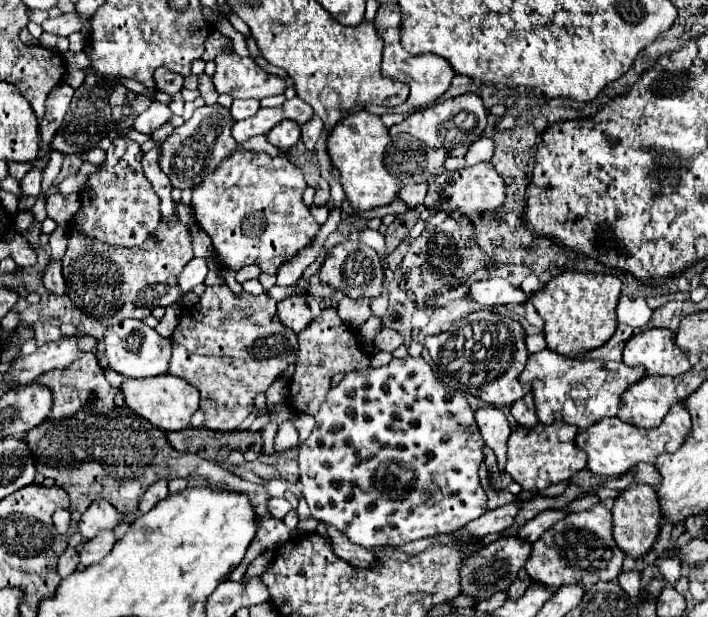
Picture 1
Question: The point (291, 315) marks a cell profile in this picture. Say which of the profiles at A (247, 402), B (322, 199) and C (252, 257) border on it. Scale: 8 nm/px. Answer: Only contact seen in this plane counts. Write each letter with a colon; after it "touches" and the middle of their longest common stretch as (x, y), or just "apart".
A: touches (283, 323)
B: apart
C: apart

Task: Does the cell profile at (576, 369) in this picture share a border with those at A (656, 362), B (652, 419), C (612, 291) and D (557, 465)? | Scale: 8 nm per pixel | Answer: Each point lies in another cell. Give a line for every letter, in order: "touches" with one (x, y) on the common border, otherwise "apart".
A: touches (636, 365)
B: touches (624, 391)
C: touches (562, 353)
D: touches (546, 423)

